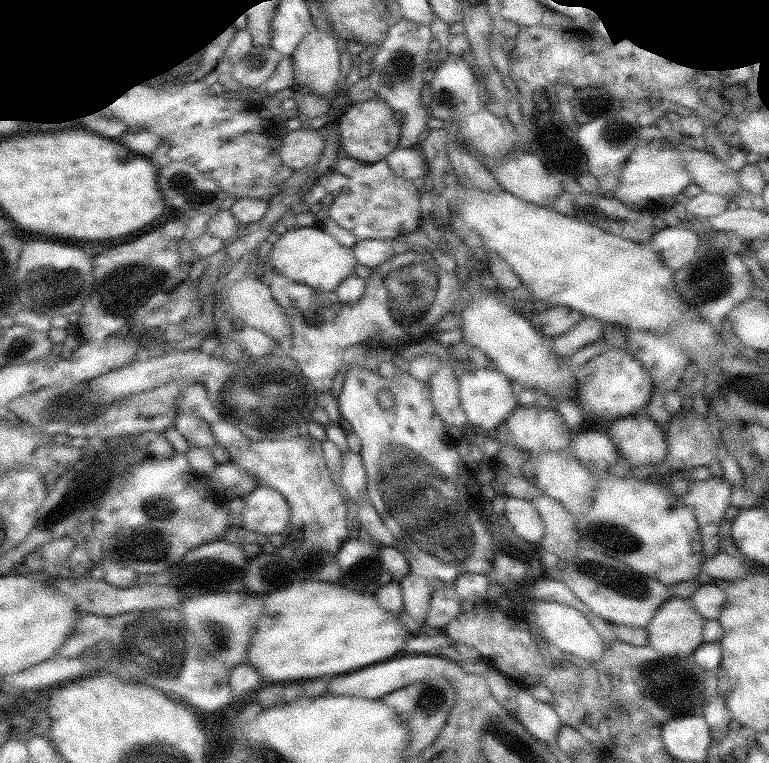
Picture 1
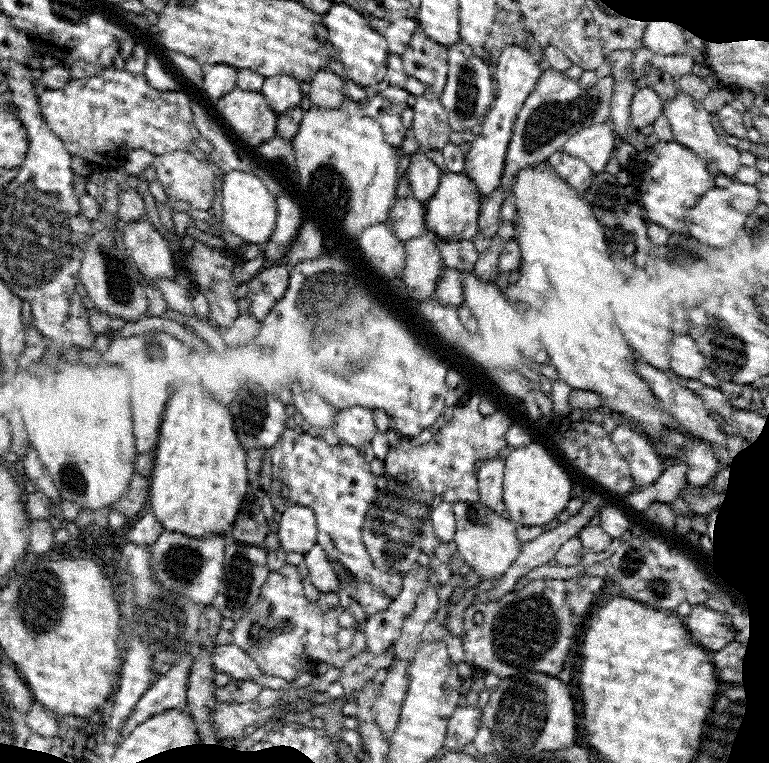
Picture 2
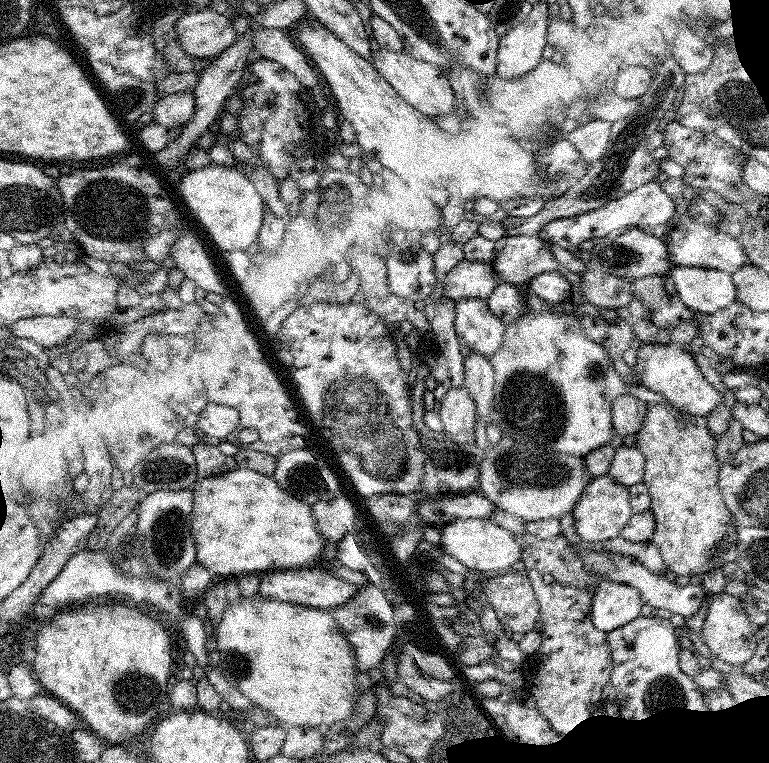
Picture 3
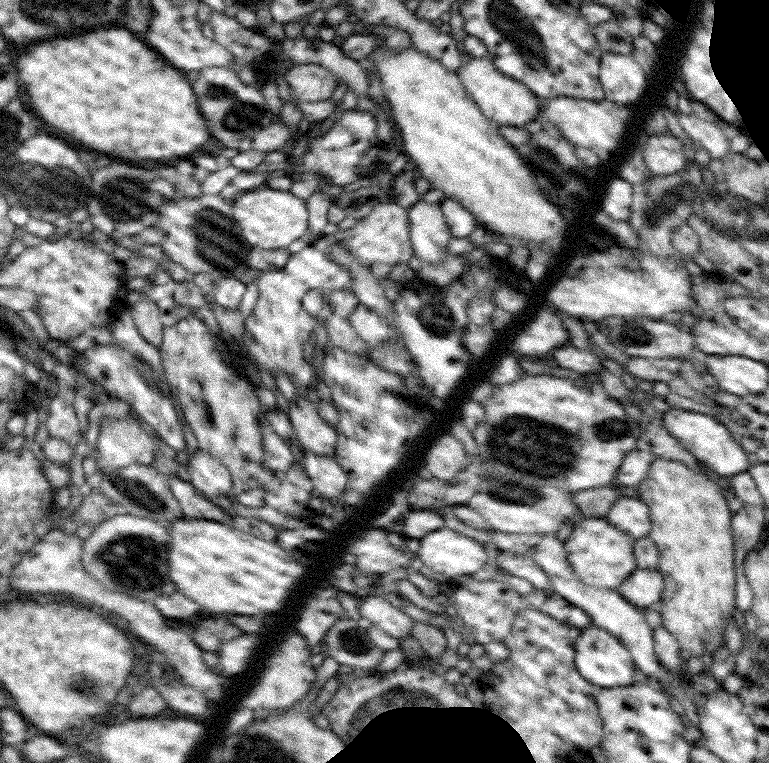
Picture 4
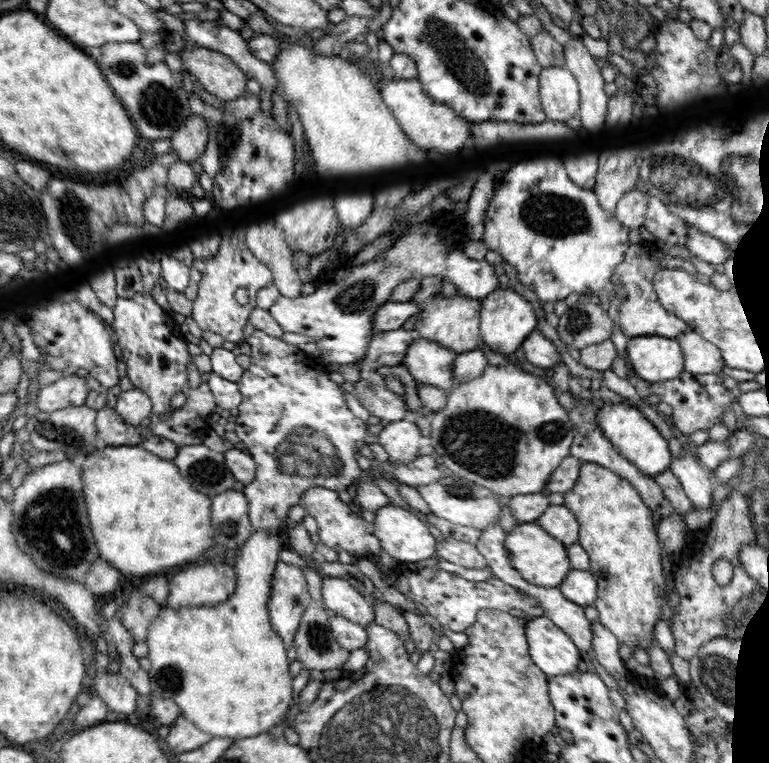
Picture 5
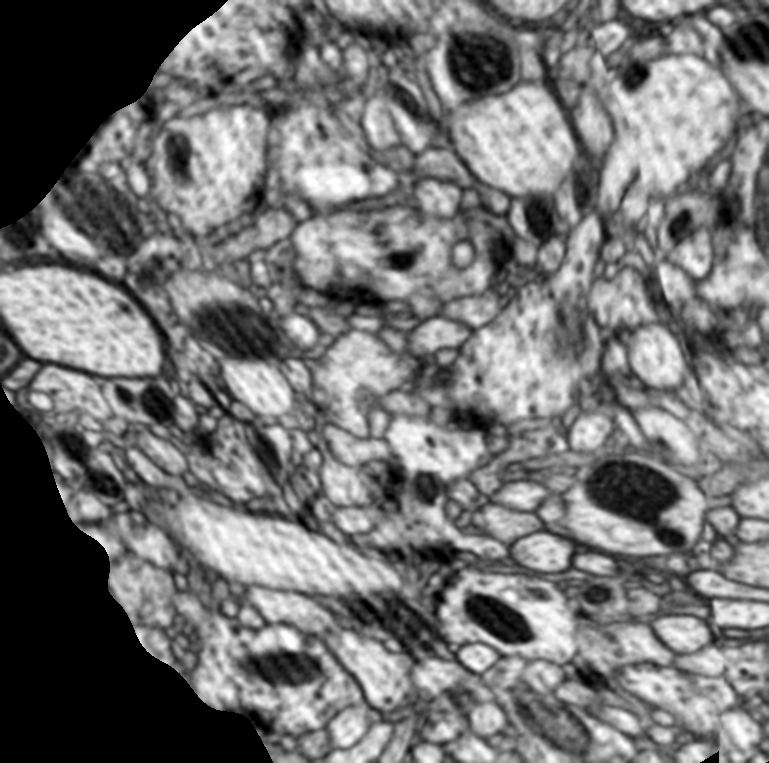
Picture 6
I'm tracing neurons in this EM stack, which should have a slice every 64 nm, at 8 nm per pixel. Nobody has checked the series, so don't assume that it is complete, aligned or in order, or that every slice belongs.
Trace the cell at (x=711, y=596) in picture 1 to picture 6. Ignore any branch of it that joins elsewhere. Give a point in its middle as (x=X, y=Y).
(x=751, y=530)

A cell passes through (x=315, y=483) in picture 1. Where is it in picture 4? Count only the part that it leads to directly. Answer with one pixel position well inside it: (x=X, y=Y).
(x=218, y=410)

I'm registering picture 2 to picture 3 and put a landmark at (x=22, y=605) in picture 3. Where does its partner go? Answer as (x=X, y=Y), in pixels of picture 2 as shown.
(x=111, y=729)

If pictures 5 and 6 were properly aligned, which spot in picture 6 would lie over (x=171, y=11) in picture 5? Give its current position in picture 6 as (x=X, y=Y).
(x=113, y=447)

